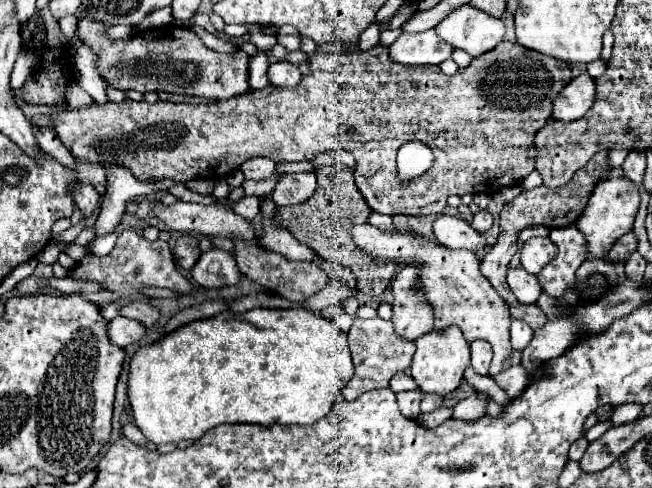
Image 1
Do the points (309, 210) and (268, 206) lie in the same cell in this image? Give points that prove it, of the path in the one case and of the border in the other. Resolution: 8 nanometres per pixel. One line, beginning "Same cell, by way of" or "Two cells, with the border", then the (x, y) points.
Two cells, with the border (279, 208), (277, 222), (292, 233), (300, 243), (313, 249), (315, 256)

